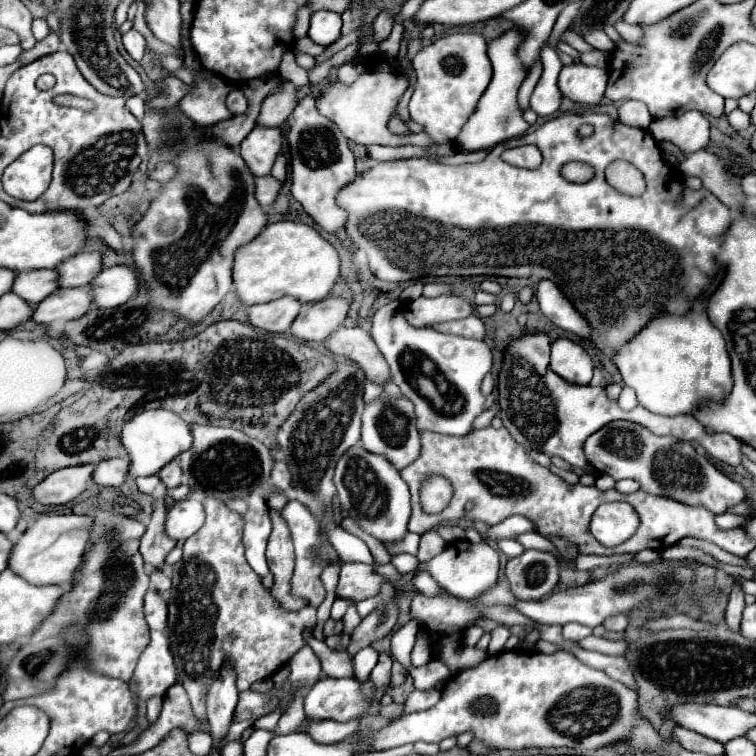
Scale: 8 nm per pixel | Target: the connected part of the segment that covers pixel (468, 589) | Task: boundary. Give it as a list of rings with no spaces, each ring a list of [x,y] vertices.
[[[465,539],[461,543],[451,543],[451,545],[445,547],[445,551],[441,551],[441,555],[433,557],[425,565],[419,565],[419,561],[409,553],[393,555],[391,563],[395,565],[395,569],[401,575],[413,573],[413,571],[419,571],[419,569],[431,573],[441,589],[445,589],[447,593],[451,593],[455,597],[461,597],[461,599],[477,599],[485,589],[489,589],[497,581],[497,575],[499,575],[499,553],[487,541],[469,543]]]

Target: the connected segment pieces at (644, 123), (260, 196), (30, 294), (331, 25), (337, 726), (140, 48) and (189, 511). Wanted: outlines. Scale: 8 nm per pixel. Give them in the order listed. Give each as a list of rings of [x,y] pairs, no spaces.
[[[625,101],[619,107],[619,121],[631,125],[631,127],[639,127],[639,129],[647,129],[649,123],[653,121],[653,117],[649,115],[645,103],[641,101]]]
[[[271,175],[259,177],[259,179],[255,181],[255,197],[257,197],[257,201],[259,201],[263,207],[271,205],[271,203],[277,199],[277,193],[279,193],[281,185],[283,185],[283,183],[281,183],[281,181],[275,181]]]
[[[37,269],[37,271],[21,271],[15,279],[13,291],[23,297],[33,307],[49,297],[57,287],[57,271],[55,269]]]
[[[317,11],[311,15],[309,37],[319,45],[331,45],[339,39],[341,31],[341,15],[333,11]]]
[[[351,719],[345,723],[341,723],[341,721],[317,721],[317,723],[311,723],[307,733],[317,743],[339,743],[341,739],[347,739],[349,735],[353,735],[357,729],[359,729],[357,719]]]
[[[131,29],[131,31],[127,31],[127,33],[123,35],[123,45],[125,45],[127,53],[129,53],[131,57],[135,57],[135,59],[141,59],[141,57],[143,57],[143,51],[145,51],[145,47],[147,47],[145,37],[143,37],[139,31],[135,31],[135,29]]]
[[[177,501],[173,507],[167,511],[167,521],[165,521],[165,533],[169,533],[171,539],[181,541],[189,539],[201,525],[205,523],[205,511],[199,501]]]

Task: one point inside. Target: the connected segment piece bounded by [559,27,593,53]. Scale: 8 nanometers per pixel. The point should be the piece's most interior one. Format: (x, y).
(570, 36)

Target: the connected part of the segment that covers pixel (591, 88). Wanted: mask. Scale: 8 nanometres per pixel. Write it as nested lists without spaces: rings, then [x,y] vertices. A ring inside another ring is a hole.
[[[573,61],[571,65],[565,65],[561,69],[559,89],[565,97],[569,97],[575,103],[595,105],[603,99],[607,79],[609,79],[607,69],[583,65],[581,61]]]

